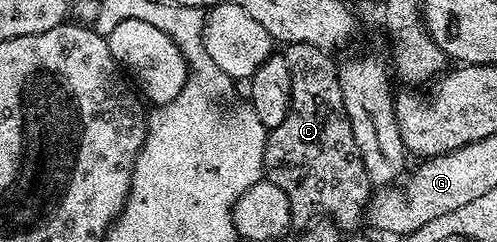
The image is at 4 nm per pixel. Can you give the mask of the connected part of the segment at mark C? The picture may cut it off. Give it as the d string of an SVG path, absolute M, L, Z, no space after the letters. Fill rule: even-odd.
M292 43L285 54L291 74L289 113L285 113L281 125L270 128L263 174L285 194L295 195L295 179L303 179L303 171L319 171L323 179L331 179L331 171L335 171L339 163L347 163L347 159L355 163L355 159L361 159L361 153L357 141L353 141L353 129L345 113L336 60L331 60L328 52L309 43Z

